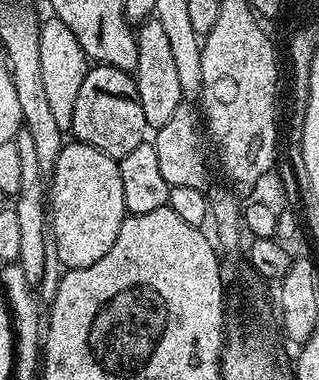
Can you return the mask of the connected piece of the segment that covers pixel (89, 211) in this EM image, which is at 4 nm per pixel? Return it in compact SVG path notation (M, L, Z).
M69 141L64 144L55 161L55 169L47 183L47 211L51 216L51 246L57 250L62 268L72 269L95 265L119 237L119 225L126 217L123 201L123 177L119 177L118 160L86 143Z

